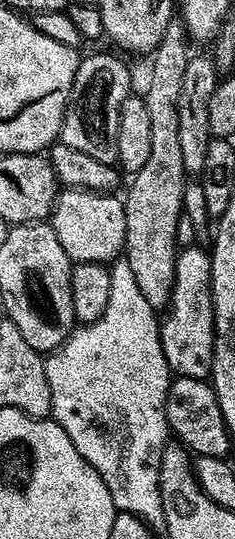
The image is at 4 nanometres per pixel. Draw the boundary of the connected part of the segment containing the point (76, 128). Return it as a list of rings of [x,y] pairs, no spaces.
[[[108,52],[85,55],[74,74],[74,82],[68,99],[68,109],[64,111],[64,124],[60,128],[59,143],[74,146],[98,162],[116,164],[118,154],[118,114],[122,102],[130,95],[132,76],[128,68],[116,56]]]

